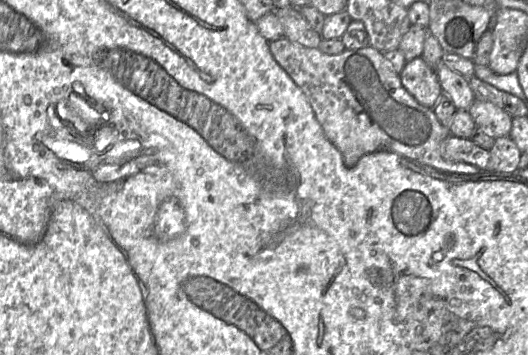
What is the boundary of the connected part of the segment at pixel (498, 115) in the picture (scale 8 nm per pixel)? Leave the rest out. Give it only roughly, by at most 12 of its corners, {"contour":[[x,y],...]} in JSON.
{"contour":[[475,99],[467,111],[495,138],[509,136],[512,117]]}

